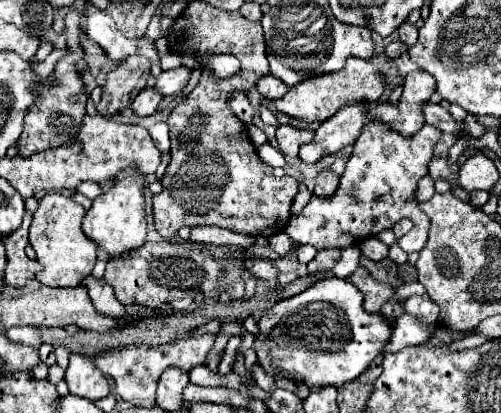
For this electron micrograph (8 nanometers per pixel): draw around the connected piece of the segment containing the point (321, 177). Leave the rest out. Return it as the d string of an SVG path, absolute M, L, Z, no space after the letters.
M330 167L320 169L320 171L318 171L318 177L316 177L314 195L318 195L318 197L334 195L334 191L336 191L338 183L340 183L340 175L338 175L338 173L334 173Z

